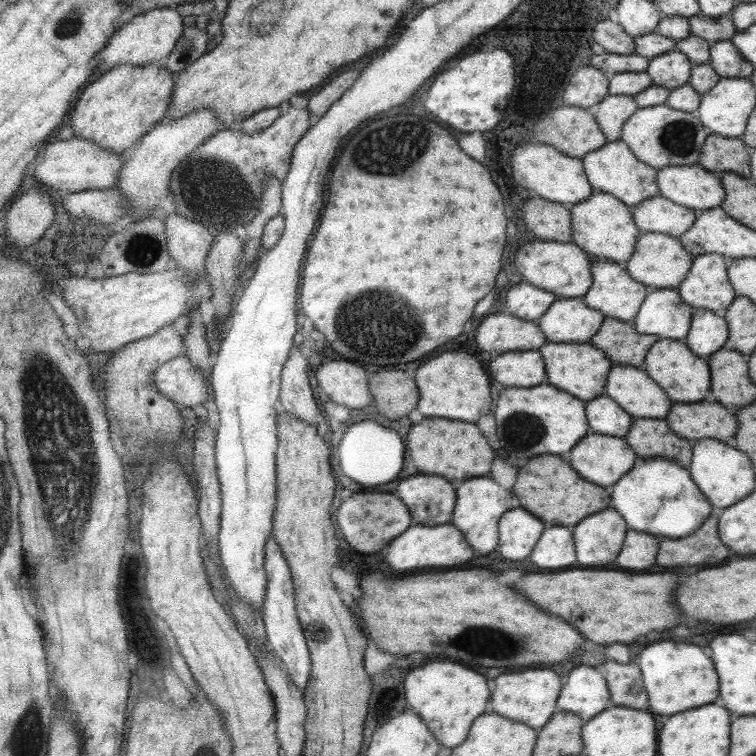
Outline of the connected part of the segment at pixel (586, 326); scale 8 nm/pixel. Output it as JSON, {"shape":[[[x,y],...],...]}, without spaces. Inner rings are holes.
{"shape":[[[560,297],[556,298],[535,322],[543,332],[545,342],[584,343],[599,330],[604,317],[599,310],[585,306],[581,298]]]}

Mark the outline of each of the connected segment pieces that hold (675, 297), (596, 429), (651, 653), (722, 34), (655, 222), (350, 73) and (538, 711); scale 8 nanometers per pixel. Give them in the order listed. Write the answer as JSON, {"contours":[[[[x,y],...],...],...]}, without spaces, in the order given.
{"contours":[[[[649,289],[644,296],[643,302],[637,310],[637,314],[632,321],[635,332],[639,334],[652,334],[661,339],[671,339],[681,341],[685,338],[690,326],[692,312],[695,308],[685,304],[679,298],[679,293],[672,289]]],[[[605,394],[585,402],[584,409],[591,432],[597,434],[624,437],[633,419]]],[[[673,640],[653,642],[639,652],[637,660],[643,674],[645,692],[649,696],[649,710],[655,714],[671,716],[689,708],[711,704],[719,696],[713,662],[695,644],[683,644]]],[[[699,12],[695,16],[689,17],[687,22],[690,34],[705,39],[709,44],[713,44],[717,40],[730,40],[737,31],[728,15],[708,17]]],[[[661,195],[641,201],[629,209],[641,233],[663,233],[677,238],[689,229],[697,214]]],[[[347,70],[347,72],[341,72],[341,74],[333,76],[327,84],[323,84],[321,90],[315,92],[307,102],[306,110],[312,114],[312,118],[323,116],[359,76],[359,70]]],[[[523,670],[515,674],[499,674],[495,680],[495,688],[491,692],[489,704],[493,706],[493,712],[509,718],[513,722],[523,722],[531,728],[541,728],[551,718],[557,706],[557,697],[561,690],[561,680],[553,670]]]]}

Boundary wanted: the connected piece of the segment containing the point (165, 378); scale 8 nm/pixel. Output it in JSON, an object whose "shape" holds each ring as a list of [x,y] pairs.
{"shape":[[[183,354],[160,364],[151,376],[151,386],[163,397],[187,408],[203,405],[212,397],[201,371]]]}

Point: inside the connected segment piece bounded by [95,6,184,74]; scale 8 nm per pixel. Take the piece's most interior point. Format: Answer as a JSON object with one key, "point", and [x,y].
{"point":[149,37]}

